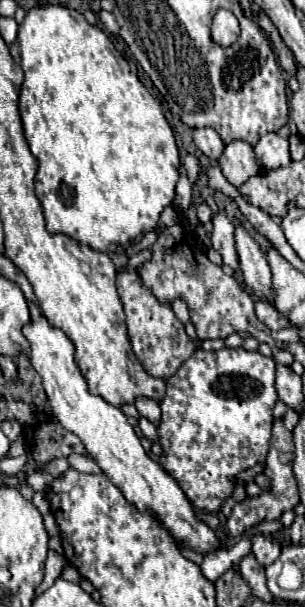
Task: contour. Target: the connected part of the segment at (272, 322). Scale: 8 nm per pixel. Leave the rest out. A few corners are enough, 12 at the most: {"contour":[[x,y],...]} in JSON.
{"contour":[[256,301],[256,317],[274,331],[288,327],[268,301]]}

